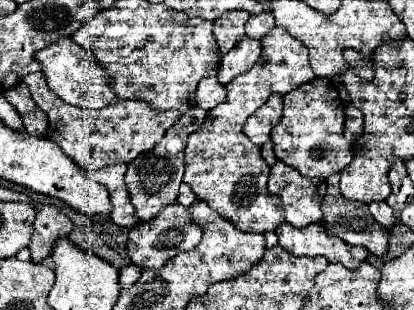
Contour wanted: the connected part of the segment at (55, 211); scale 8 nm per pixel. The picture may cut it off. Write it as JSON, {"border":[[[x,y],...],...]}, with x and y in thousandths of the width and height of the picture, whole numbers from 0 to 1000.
{"border":[[[109,658],[80,716],[85,748],[80,748],[80,781],[70,787],[75,806],[75,845],[99,845],[104,832],[118,826],[118,787],[128,768],[143,768],[143,755],[167,755],[171,748],[171,703],[147,684],[138,665]]]}

